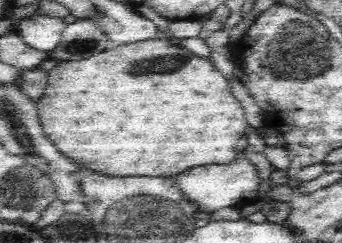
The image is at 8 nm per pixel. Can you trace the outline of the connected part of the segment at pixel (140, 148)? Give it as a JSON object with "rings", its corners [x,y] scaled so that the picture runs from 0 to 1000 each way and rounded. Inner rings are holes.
{"rings":[[[474,148],[333,189],[295,218],[281,218],[249,251],[184,251],[184,259],[173,259],[143,300],[143,358],[132,374],[132,399],[108,424],[105,440],[114,457],[114,498],[120,498],[132,564],[143,580],[155,580],[161,605],[190,646],[208,646],[213,663],[225,663],[225,671],[237,671],[237,679],[284,704],[284,712],[319,720],[319,728],[377,728],[377,720],[494,728],[494,720],[523,720],[523,712],[535,712],[558,687],[576,687],[576,679],[611,679],[611,671],[658,679],[687,654],[693,584],[731,539],[719,510],[708,432],[681,399],[673,333],[629,280],[629,263],[611,243],[547,210],[526,185],[494,181],[494,160]]]}

